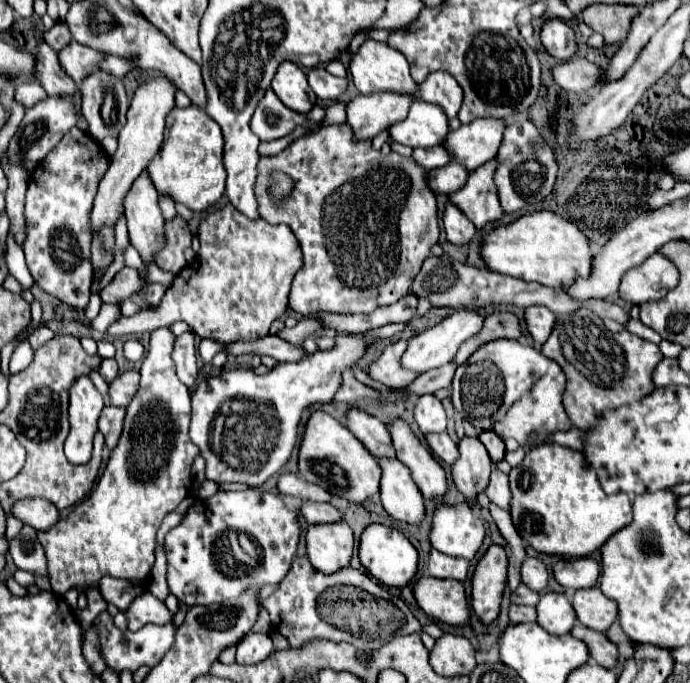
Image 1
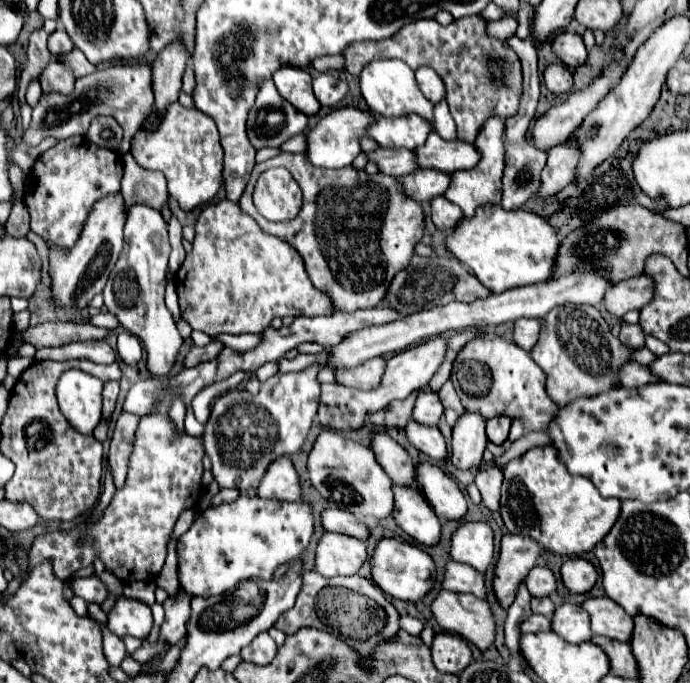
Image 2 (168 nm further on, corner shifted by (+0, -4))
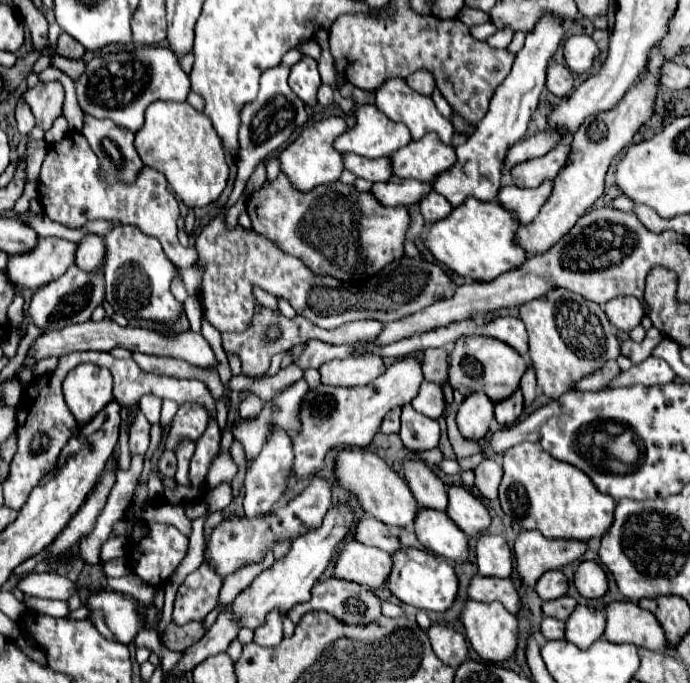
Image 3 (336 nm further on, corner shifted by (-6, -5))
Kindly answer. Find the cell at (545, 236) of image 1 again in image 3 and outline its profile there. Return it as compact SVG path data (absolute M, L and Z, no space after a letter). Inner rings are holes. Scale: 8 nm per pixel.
M473 196L465 198L465 202L451 210L447 218L433 222L429 232L425 234L425 248L447 268L457 272L463 278L491 282L503 272L515 270L525 264L525 252L513 244L515 230L519 222L497 204L497 202L481 202Z

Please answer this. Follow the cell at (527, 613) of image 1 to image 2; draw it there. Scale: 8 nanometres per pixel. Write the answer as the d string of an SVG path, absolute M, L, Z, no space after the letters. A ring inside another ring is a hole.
M531 615L521 623L521 633L539 633L539 631L551 631L549 617L543 615Z

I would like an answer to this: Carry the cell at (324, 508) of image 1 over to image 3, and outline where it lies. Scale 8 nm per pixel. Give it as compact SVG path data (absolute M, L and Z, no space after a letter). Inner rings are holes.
M367 516L363 518L357 528L355 528L355 538L361 542L361 544L367 544L367 546L375 546L379 550L385 550L387 554L393 554L401 548L401 542L395 534L389 532L389 528L379 522L377 518L373 516Z

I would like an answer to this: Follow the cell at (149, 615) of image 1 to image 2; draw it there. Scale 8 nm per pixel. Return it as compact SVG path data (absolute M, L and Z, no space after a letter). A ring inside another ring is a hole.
M119 597L115 601L115 607L109 611L107 627L119 637L129 633L133 637L143 639L153 629L151 607L147 603L143 603L143 601L137 601L137 599Z

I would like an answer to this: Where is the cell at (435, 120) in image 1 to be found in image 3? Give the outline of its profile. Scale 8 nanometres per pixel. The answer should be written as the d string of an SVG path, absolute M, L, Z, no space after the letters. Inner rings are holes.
M373 104L355 108L355 126L335 138L333 148L341 154L353 152L365 158L383 158L411 142L405 124L385 118Z

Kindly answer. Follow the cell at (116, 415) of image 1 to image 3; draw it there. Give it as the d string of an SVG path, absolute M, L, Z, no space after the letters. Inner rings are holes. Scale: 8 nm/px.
M139 412L131 424L131 432L129 432L129 446L131 446L131 452L133 454L143 454L147 452L149 448L149 442L151 442L151 436L149 436L149 430L151 430L151 424L149 420L145 418L143 412Z

